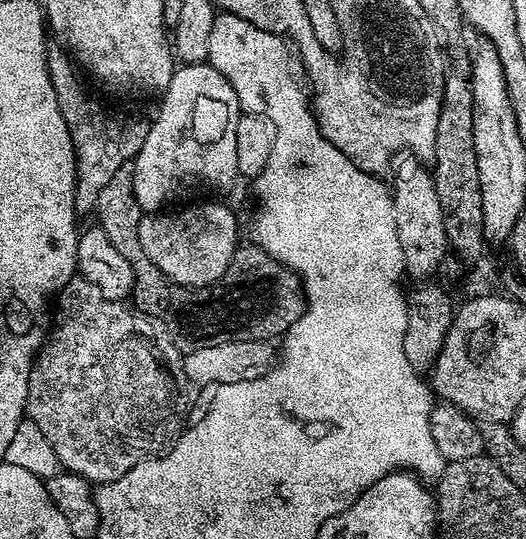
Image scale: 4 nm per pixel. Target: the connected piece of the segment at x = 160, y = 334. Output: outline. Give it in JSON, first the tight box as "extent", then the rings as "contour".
{"extent":[26,275,190,483],"contour":[[[79,275],[71,277],[64,285],[64,290],[56,295],[54,312],[50,317],[50,328],[43,345],[40,346],[39,353],[36,354],[36,360],[32,363],[28,394],[26,395],[27,420],[38,423],[38,431],[42,431],[42,435],[46,435],[50,447],[54,447],[54,455],[58,455],[61,466],[67,472],[77,473],[79,477],[84,477],[90,483],[103,483],[118,479],[122,475],[126,475],[126,471],[130,471],[130,467],[143,461],[159,458],[175,442],[185,428],[189,402],[190,382],[184,370],[182,352],[170,339],[164,326],[131,304],[106,299],[106,295],[102,295],[102,291],[98,291],[98,287],[91,285],[85,277]]]}

